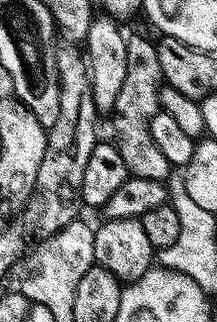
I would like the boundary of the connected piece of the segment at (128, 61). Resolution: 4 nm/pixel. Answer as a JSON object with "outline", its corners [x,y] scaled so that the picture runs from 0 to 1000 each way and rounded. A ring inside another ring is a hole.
{"outline":[[[585,109],[576,140],[576,255],[558,264],[558,292],[539,298],[539,326],[521,348],[530,370],[530,460],[576,500],[590,543],[687,550],[687,562],[765,562],[783,543],[788,506],[760,500],[742,463],[724,463],[705,438],[705,413],[687,413],[687,388],[705,363],[742,339],[733,326],[733,276],[751,258],[742,189],[724,189],[724,152],[700,124],[659,109]]]}

